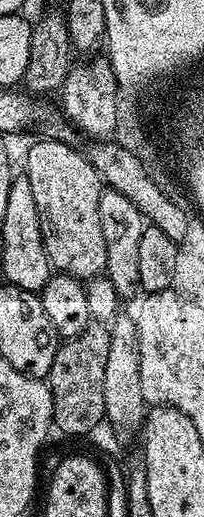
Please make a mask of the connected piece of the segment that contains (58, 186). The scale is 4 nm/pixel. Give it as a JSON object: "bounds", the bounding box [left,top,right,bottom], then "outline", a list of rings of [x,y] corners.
{"bounds":[23,137,106,281],"outline":[[[40,137],[24,159],[23,174],[34,192],[44,248],[53,268],[61,275],[89,281],[106,272],[106,237],[102,237],[102,221],[98,221],[102,180],[87,154],[74,148],[61,139]]]}

